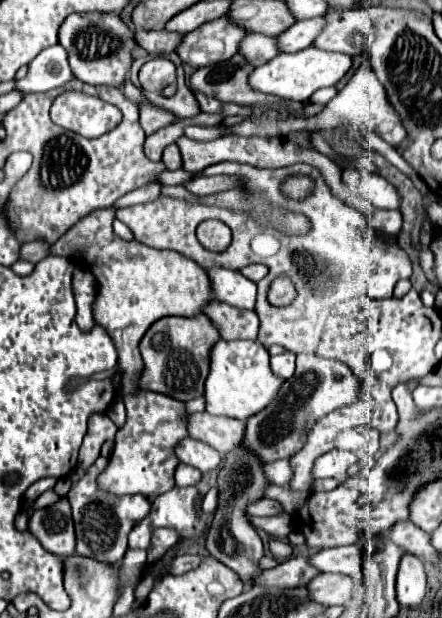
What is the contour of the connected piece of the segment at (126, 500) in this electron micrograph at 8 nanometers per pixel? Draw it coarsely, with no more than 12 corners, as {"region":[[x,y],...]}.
{"region":[[100,456],[70,488],[76,554],[114,566],[148,498],[98,488]]}

